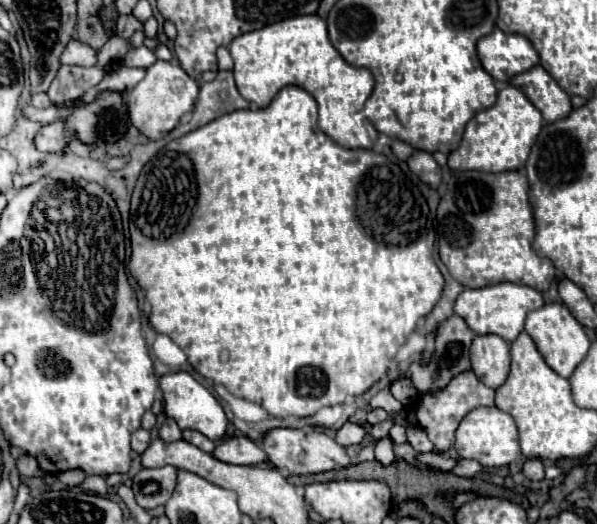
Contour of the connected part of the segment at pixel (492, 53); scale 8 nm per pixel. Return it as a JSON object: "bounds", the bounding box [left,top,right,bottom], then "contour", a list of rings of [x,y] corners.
{"bounds":[477,27,539,81],"contour":[[[499,27],[477,43],[477,57],[495,81],[509,81],[539,65],[539,55],[527,37],[507,35]]]}

